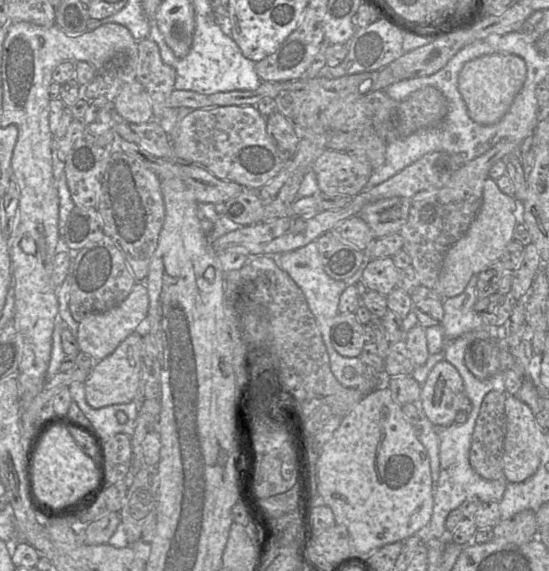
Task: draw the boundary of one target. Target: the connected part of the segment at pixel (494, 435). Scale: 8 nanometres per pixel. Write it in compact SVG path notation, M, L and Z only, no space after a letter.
M491 391L484 397L472 434L469 462L473 470L486 480L504 479L507 396L506 392Z

